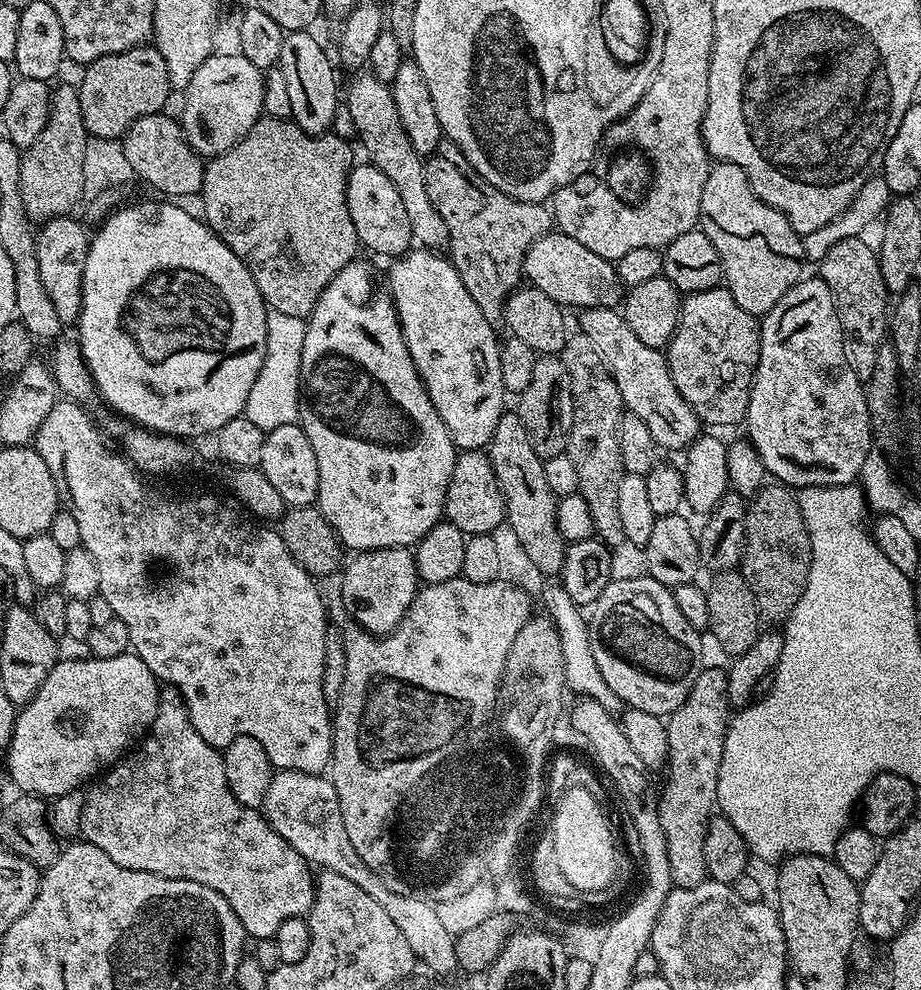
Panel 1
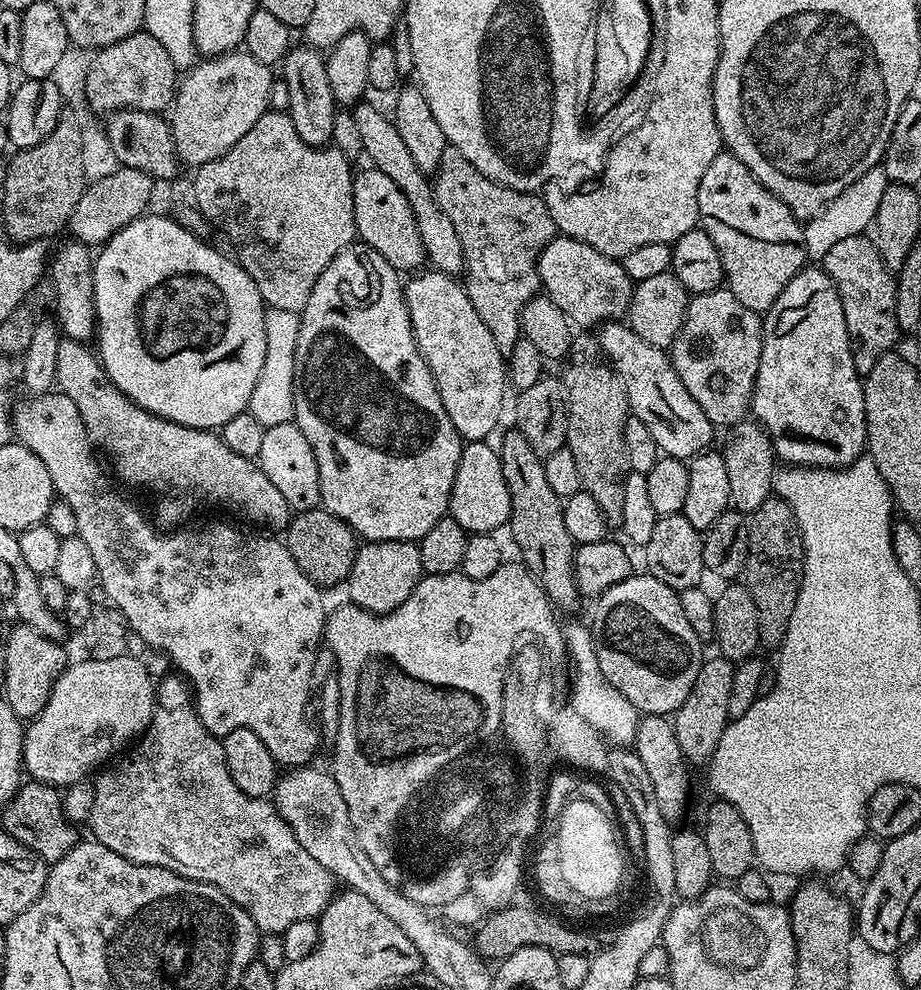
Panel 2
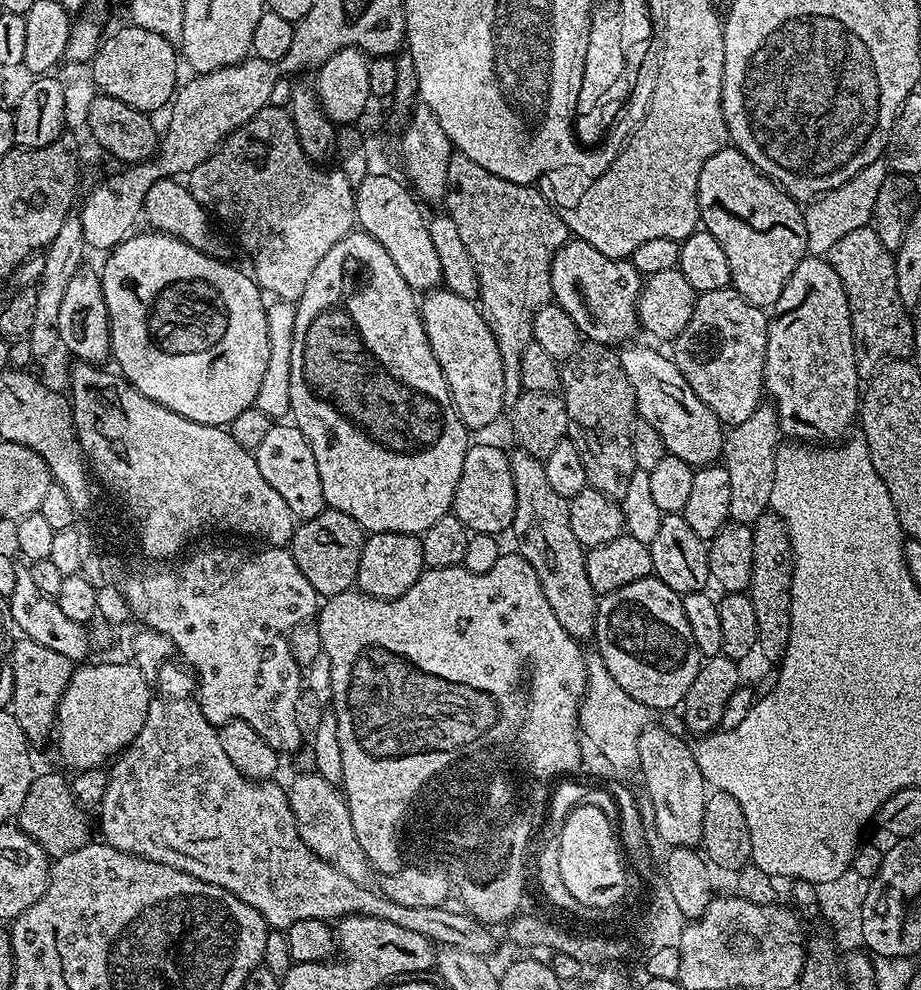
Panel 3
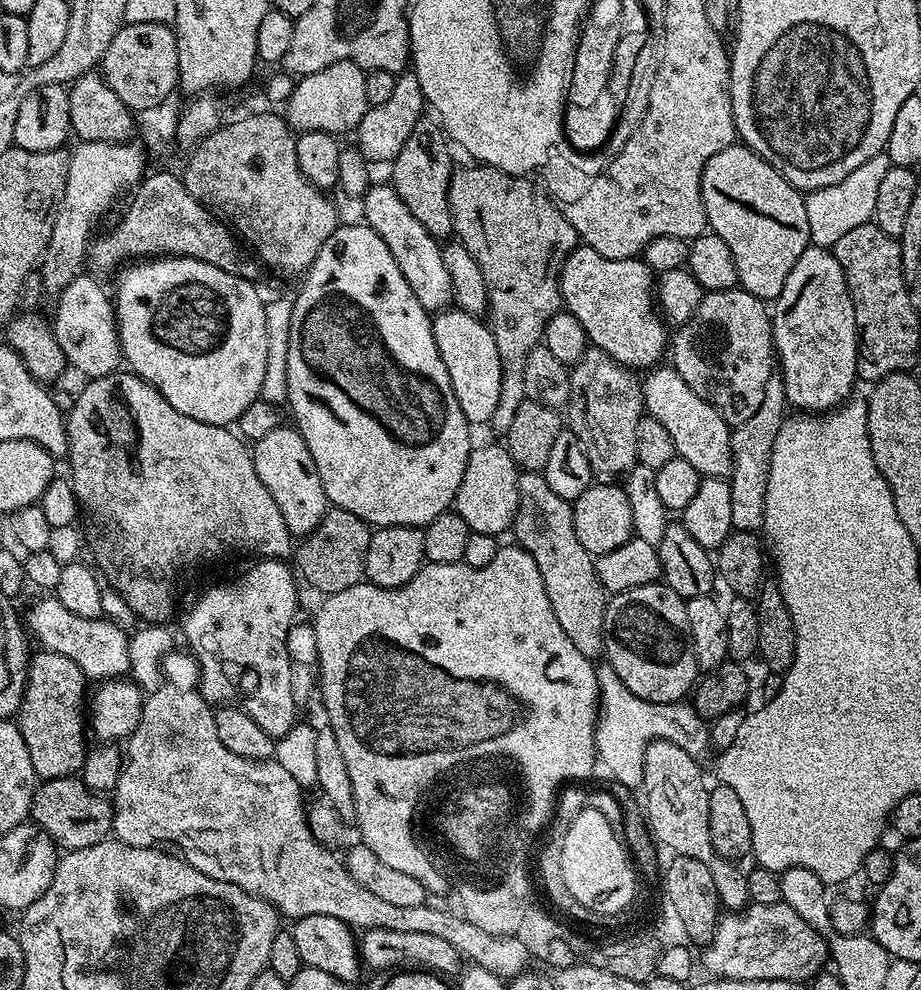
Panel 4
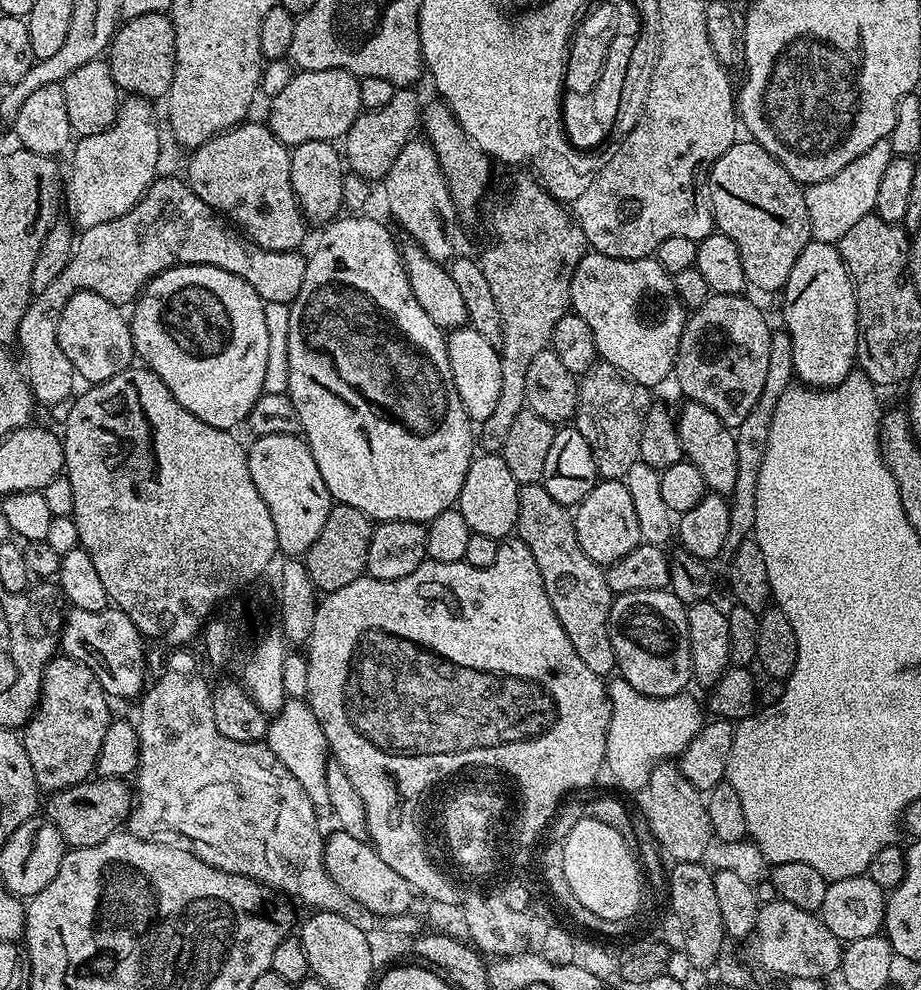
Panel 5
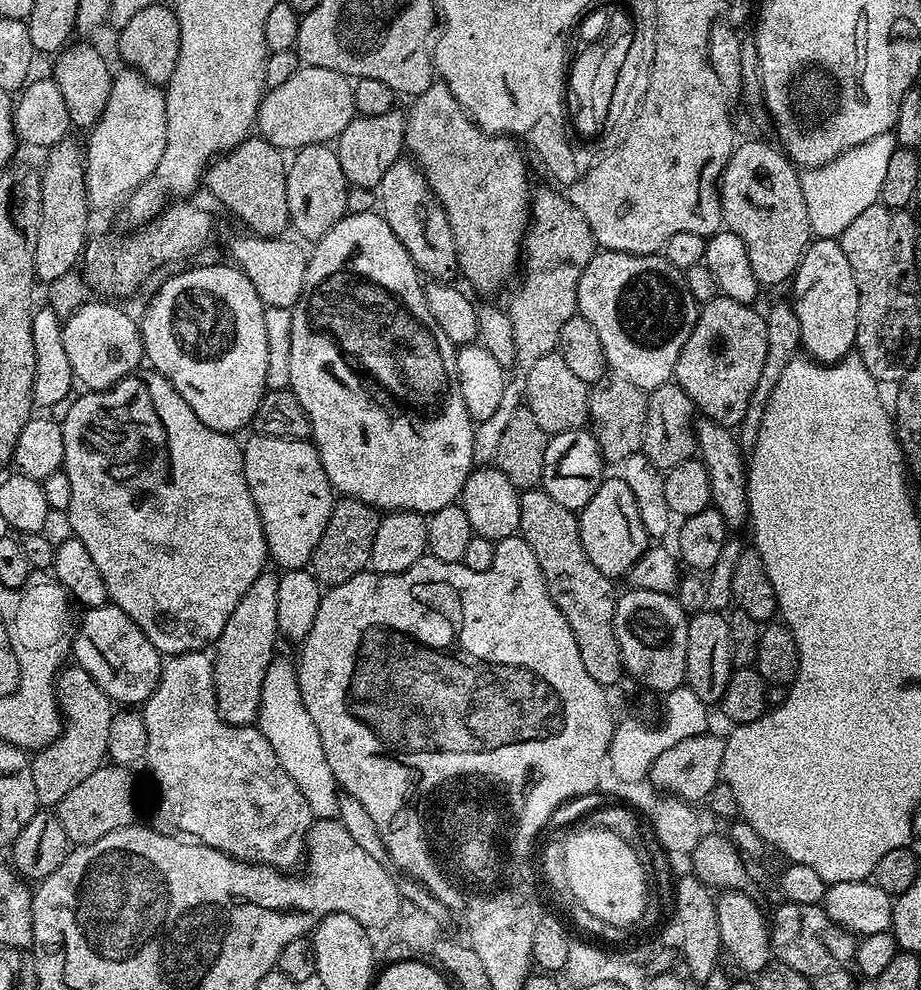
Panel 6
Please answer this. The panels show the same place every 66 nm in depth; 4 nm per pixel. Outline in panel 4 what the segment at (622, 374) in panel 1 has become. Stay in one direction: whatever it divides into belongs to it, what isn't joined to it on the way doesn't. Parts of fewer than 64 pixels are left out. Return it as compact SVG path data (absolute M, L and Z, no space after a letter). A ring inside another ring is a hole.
M671 366L653 367L645 376L648 376L642 380L645 413L662 422L666 434L670 434L670 442L674 442L676 455L690 462L690 466L694 466L701 477L731 476L732 428L722 418L722 414L718 414L718 410L714 410L706 398L698 398L698 394L694 394L694 390L682 382Z

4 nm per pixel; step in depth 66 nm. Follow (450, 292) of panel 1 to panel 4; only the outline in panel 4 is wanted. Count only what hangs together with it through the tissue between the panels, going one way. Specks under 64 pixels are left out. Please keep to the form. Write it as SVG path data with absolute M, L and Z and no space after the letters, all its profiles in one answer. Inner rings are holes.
M441 310L432 316L432 333L438 354L442 354L442 362L446 362L446 374L450 374L450 386L454 386L454 398L458 398L462 414L469 425L487 425L498 406L498 394L502 391L502 362L498 358L498 346L491 327L479 316L459 310Z

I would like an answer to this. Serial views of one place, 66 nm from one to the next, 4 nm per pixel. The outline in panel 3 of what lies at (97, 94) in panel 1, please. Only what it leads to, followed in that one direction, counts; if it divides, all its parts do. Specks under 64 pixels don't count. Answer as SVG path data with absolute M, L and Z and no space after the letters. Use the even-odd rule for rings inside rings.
M135 26L127 27L118 29L113 36L103 37L100 49L96 51L95 58L90 62L92 83L103 95L118 98L118 102L126 102L126 106L137 108L139 112L156 114L159 108L167 109L177 93L176 56L178 60L178 48L173 41L162 38L162 34L154 34L154 30L142 30Z

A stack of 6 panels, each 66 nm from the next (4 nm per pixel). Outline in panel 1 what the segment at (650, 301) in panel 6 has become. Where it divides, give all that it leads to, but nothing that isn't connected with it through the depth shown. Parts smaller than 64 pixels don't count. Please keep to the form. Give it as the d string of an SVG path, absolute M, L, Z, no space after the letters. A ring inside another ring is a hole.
M559 230L547 232L530 245L524 256L524 276L531 287L542 290L542 294L554 298L556 304L569 309L616 308L622 300L615 263L594 254L594 250L586 250L582 242Z

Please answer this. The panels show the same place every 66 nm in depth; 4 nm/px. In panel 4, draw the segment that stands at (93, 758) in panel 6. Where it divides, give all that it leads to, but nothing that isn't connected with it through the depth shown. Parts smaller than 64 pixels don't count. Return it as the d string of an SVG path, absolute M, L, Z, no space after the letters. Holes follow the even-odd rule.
M43 650L31 653L18 723L22 738L26 738L26 750L30 750L30 762L34 762L34 770L41 781L75 777L84 766L86 720L80 717L80 707L86 704L84 683L84 671L70 662L66 654Z

